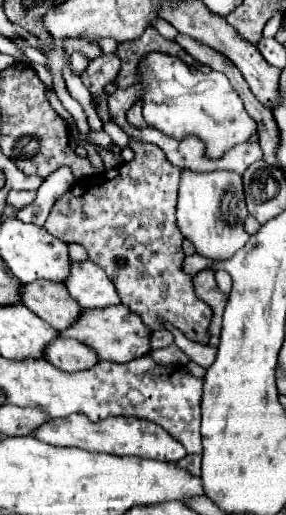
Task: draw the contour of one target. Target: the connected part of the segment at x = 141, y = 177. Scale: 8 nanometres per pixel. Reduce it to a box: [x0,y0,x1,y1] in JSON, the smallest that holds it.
[44,86,262,344]

